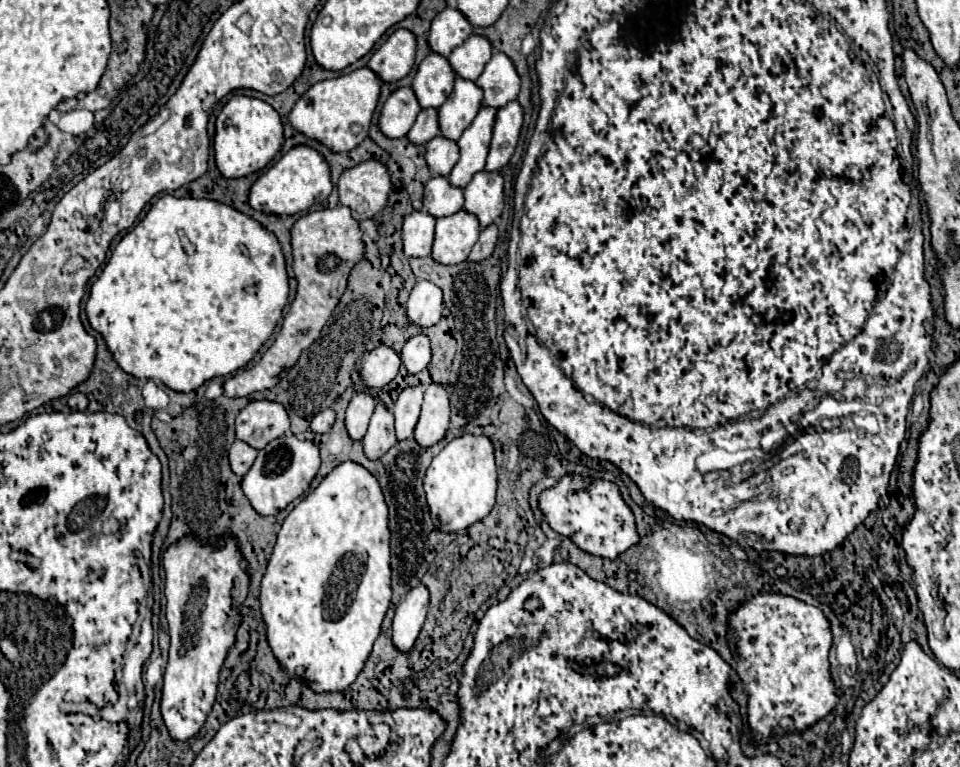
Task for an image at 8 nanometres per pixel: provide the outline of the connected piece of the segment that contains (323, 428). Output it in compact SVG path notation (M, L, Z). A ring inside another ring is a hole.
M332 409L320 411L318 415L314 415L314 419L310 423L314 433L328 433L332 429L332 425L334 425L334 411Z

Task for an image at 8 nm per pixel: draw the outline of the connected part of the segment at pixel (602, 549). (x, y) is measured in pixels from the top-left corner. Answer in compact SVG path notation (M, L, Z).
M566 475L552 489L546 489L540 495L538 503L554 531L564 537L570 537L580 549L592 555L614 559L628 547L638 543L634 515L622 499L620 489L610 481Z

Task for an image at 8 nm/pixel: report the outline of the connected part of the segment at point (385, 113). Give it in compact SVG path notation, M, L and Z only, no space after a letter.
M412 87L396 89L384 103L380 115L380 131L390 137L398 139L404 137L416 121L416 115L422 111Z

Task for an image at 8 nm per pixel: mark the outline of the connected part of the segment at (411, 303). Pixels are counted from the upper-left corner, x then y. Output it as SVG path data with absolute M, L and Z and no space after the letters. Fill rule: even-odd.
M418 281L408 297L408 317L420 327L430 327L442 317L442 289L432 281Z

